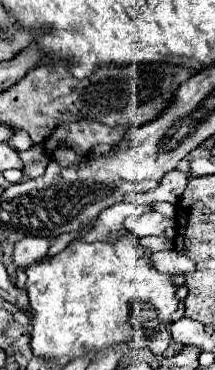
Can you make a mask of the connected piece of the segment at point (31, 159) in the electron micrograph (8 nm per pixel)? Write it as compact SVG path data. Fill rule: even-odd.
M42 143L40 145L32 145L28 151L22 151L20 157L24 161L24 169L22 171L24 171L26 177L38 177L38 175L42 175L46 165L50 163L50 155L46 153Z

